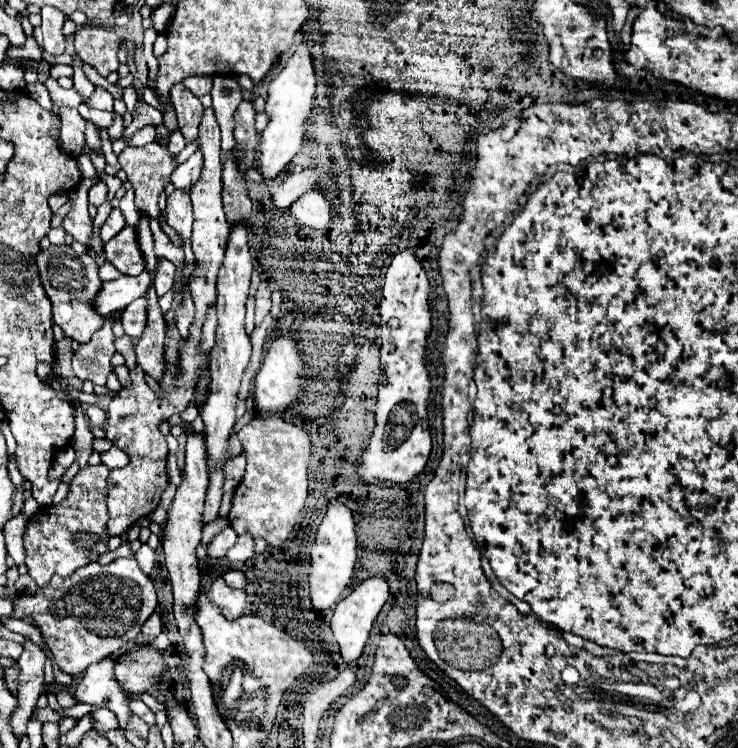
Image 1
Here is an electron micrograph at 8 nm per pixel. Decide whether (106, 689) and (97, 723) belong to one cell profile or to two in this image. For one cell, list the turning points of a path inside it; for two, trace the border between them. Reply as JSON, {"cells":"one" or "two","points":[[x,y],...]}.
{"cells":"two","points":[[98,708],[103,707],[112,711],[113,714],[116,714],[116,717],[119,721],[119,728]]}

